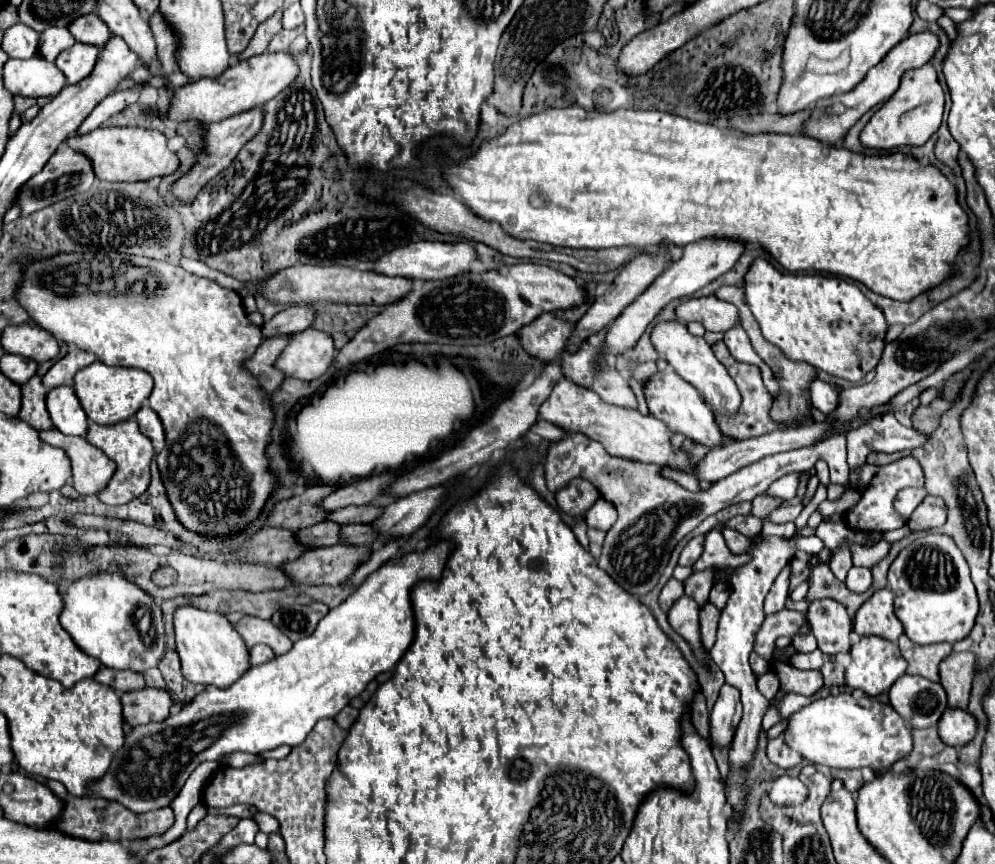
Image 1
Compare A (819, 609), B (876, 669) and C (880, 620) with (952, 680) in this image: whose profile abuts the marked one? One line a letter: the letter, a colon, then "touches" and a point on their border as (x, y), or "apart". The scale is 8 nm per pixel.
A: apart
B: apart
C: apart

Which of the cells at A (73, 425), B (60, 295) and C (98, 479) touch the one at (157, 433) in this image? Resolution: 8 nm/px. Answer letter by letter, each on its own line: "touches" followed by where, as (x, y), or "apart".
A: apart
B: touches (161, 423)
C: apart

